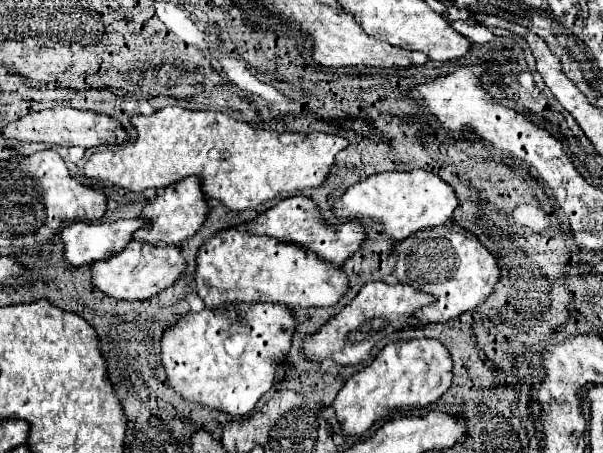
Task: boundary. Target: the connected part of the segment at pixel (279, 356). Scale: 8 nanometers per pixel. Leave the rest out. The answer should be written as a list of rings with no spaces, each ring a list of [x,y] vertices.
[[[231,303],[219,309],[203,309],[199,313],[183,315],[169,327],[161,339],[163,367],[169,385],[187,401],[219,409],[233,417],[247,417],[257,401],[275,385],[275,369],[285,361],[295,331],[293,311],[279,303]]]

